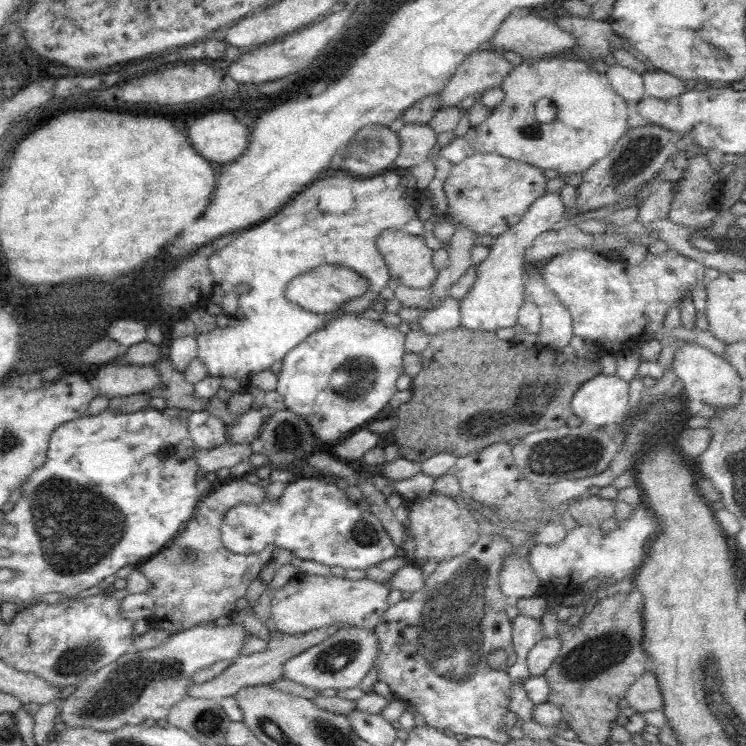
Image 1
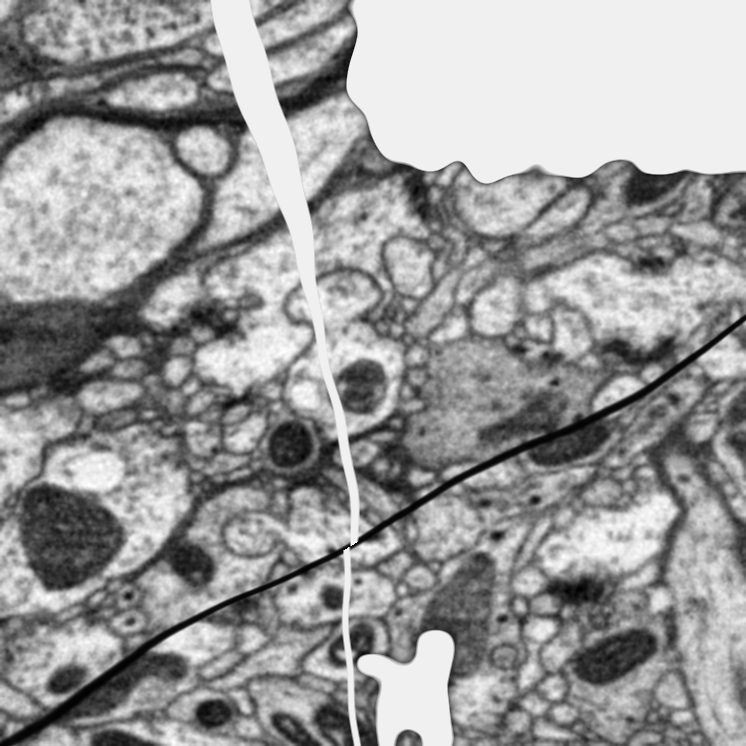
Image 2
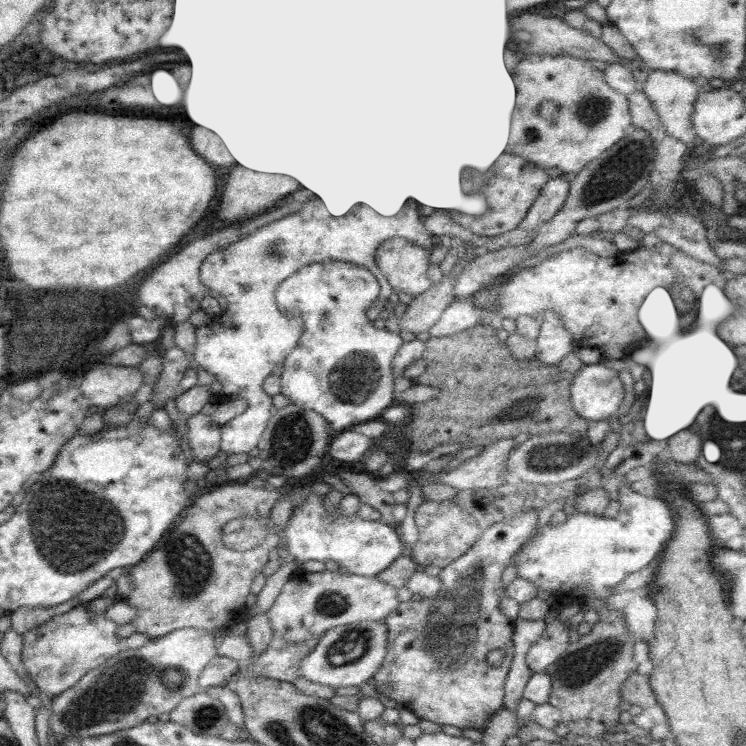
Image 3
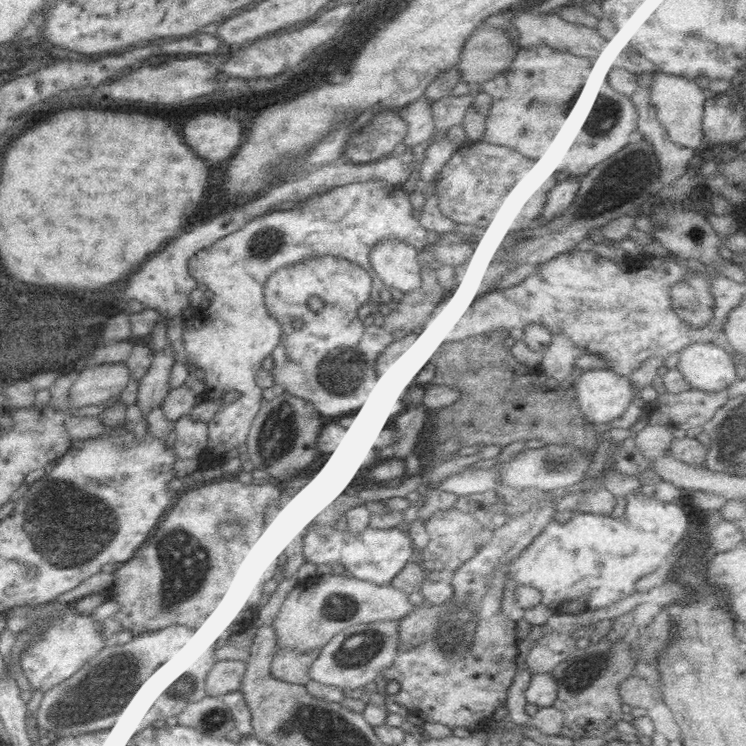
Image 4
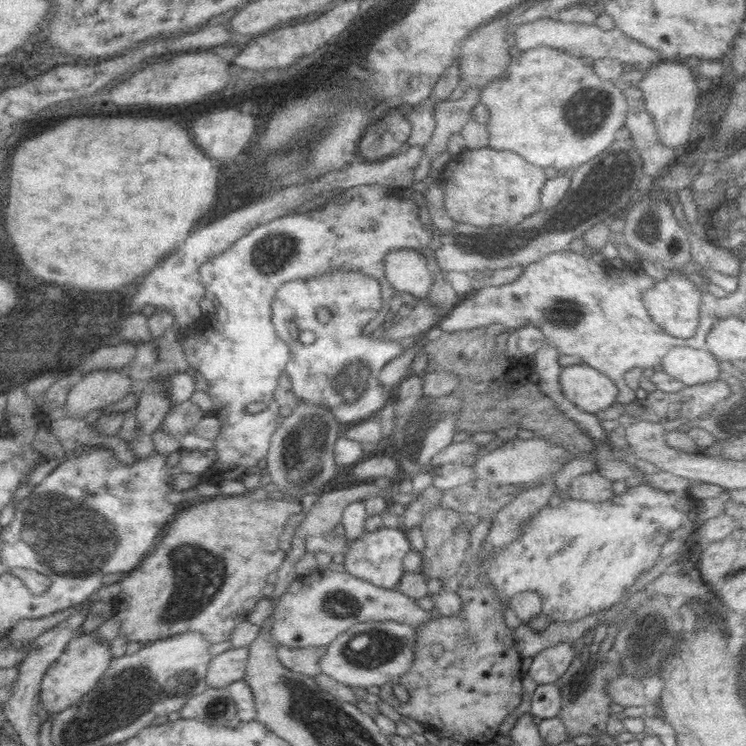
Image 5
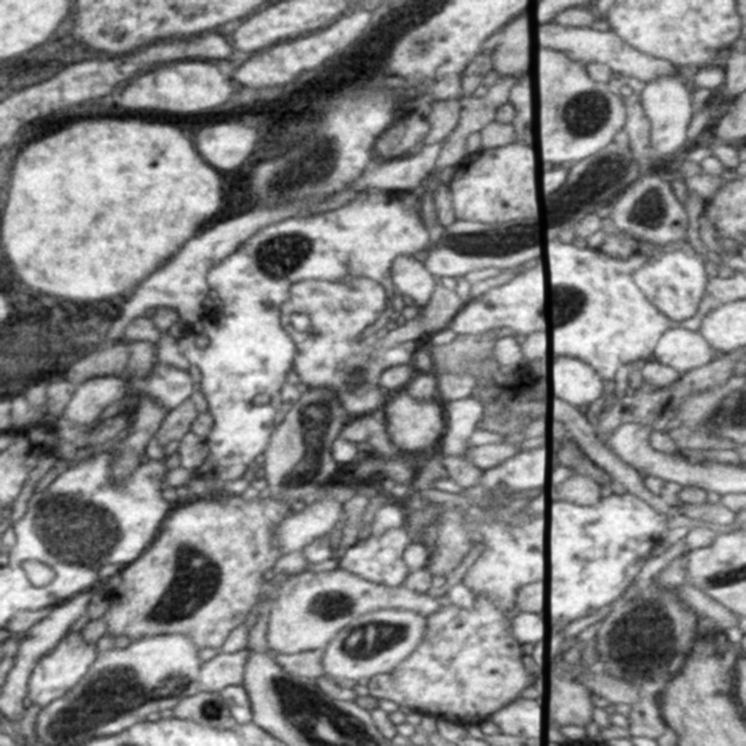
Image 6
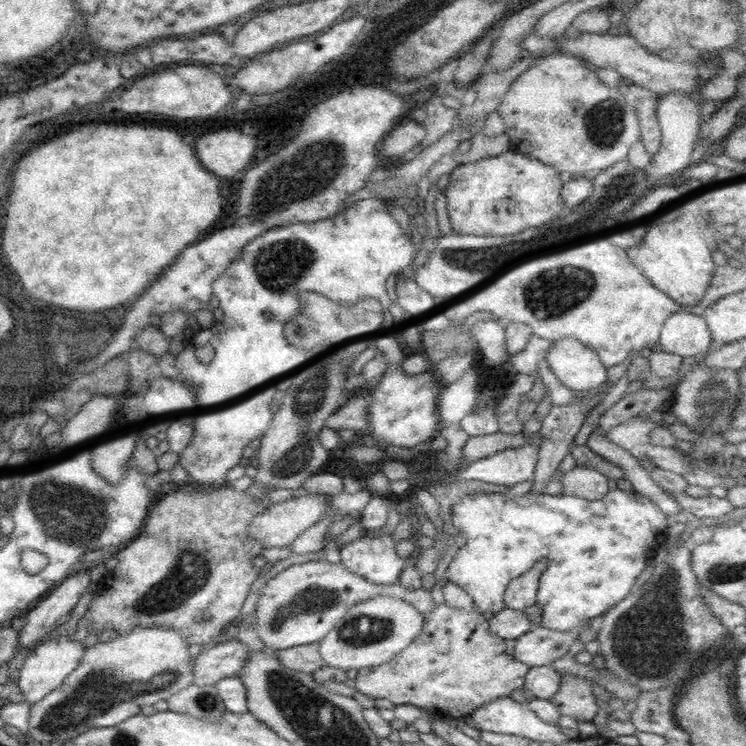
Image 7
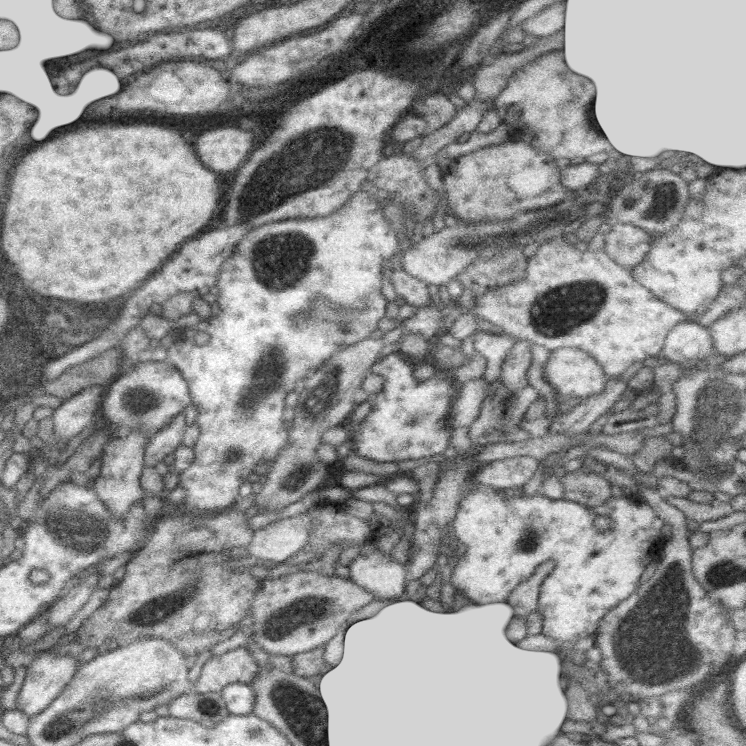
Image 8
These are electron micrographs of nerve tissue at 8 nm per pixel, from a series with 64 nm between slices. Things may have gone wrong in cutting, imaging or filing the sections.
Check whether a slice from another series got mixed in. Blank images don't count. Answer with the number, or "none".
none

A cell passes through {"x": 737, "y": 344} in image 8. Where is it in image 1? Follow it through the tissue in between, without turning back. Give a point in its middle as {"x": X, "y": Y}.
{"x": 740, "y": 307}

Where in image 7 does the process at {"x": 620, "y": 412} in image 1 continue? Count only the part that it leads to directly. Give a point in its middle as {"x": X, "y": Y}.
{"x": 578, "y": 368}

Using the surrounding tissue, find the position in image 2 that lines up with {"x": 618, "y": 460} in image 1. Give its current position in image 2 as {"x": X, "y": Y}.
{"x": 627, "y": 443}

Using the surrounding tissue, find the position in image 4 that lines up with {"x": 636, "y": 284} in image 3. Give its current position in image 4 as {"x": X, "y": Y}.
{"x": 647, "y": 292}

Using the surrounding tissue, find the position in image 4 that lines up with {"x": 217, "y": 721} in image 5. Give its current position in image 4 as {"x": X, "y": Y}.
{"x": 215, "y": 730}

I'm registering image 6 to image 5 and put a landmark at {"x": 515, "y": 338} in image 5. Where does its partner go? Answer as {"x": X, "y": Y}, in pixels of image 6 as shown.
{"x": 524, "y": 338}

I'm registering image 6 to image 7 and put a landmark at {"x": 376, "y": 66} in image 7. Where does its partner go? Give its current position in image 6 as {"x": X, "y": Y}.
{"x": 384, "y": 60}

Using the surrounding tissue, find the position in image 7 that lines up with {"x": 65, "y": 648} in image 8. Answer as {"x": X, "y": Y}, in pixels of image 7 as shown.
{"x": 61, "y": 639}

